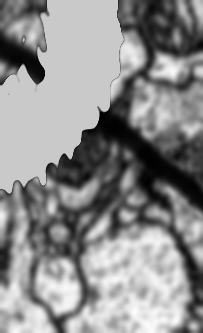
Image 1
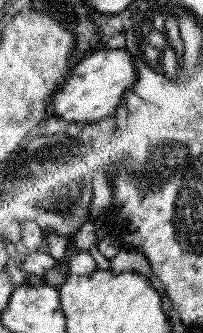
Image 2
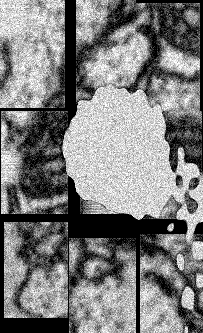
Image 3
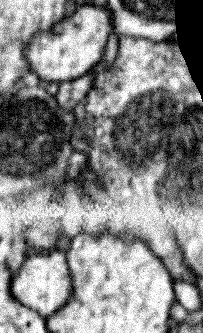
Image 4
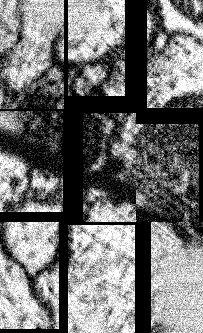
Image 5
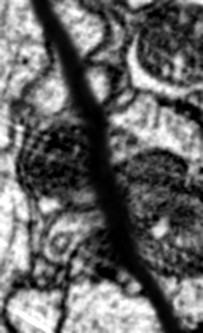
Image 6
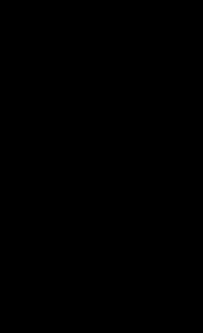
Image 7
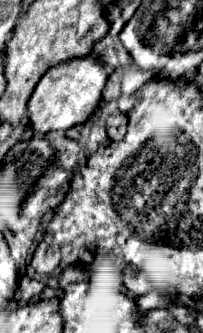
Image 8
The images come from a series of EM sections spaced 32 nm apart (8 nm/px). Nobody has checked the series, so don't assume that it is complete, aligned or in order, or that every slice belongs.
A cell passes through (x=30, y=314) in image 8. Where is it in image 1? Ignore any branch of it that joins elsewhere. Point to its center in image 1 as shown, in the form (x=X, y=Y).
(x=57, y=282)

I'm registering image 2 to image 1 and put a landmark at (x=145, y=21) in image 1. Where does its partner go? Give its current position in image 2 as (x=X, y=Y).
(x=137, y=41)

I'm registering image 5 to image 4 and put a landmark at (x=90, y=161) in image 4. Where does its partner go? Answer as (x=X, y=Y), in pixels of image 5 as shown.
(x=130, y=166)

